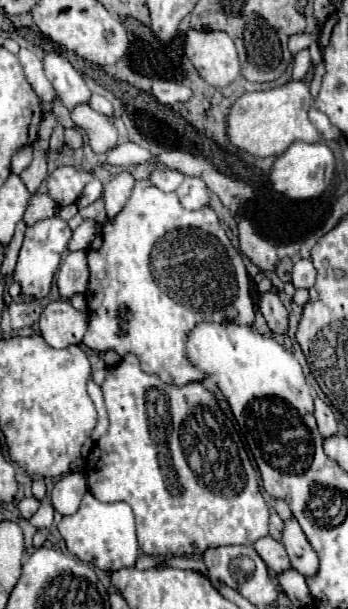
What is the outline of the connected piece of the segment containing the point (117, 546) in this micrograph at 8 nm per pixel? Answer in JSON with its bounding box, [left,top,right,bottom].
[59,494,137,570]

